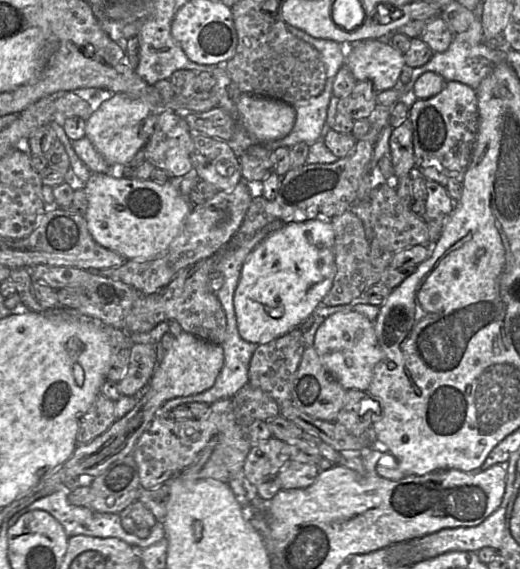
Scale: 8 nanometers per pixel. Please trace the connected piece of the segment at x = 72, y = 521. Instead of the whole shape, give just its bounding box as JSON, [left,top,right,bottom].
[26,489,165,549]

